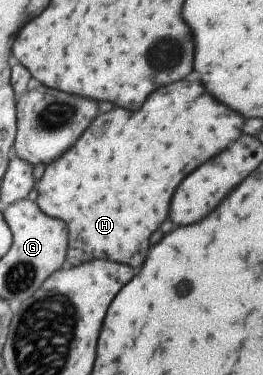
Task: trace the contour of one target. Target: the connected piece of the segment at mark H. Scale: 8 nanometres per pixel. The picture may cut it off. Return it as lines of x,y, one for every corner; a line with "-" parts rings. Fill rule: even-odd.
182,79
176,83
170,83
166,87
156,89
152,95
148,95
148,99
142,103
142,107
138,111
126,111
126,109
110,109
106,113
100,113
96,119
92,119
92,123
86,127
86,131
80,135
80,139
64,153
59,159
52,161
46,165
44,174
35,184
37,191
35,204
38,209
54,219
60,219
66,223
68,227
68,249
66,249
66,261
74,267
92,259
112,259
116,263
124,263
132,269
138,269
144,261
146,249
148,249
148,237
152,235
154,229
158,229
158,225
166,219
168,215
168,205
170,205
170,197
174,193
174,187
182,181
184,175
188,175
194,167
198,167
200,163
204,163
206,159
214,157
218,151
222,151
224,147
228,147
240,133
240,125
242,125
242,117
236,115
234,111
230,111
228,107
216,103
202,87
196,79

